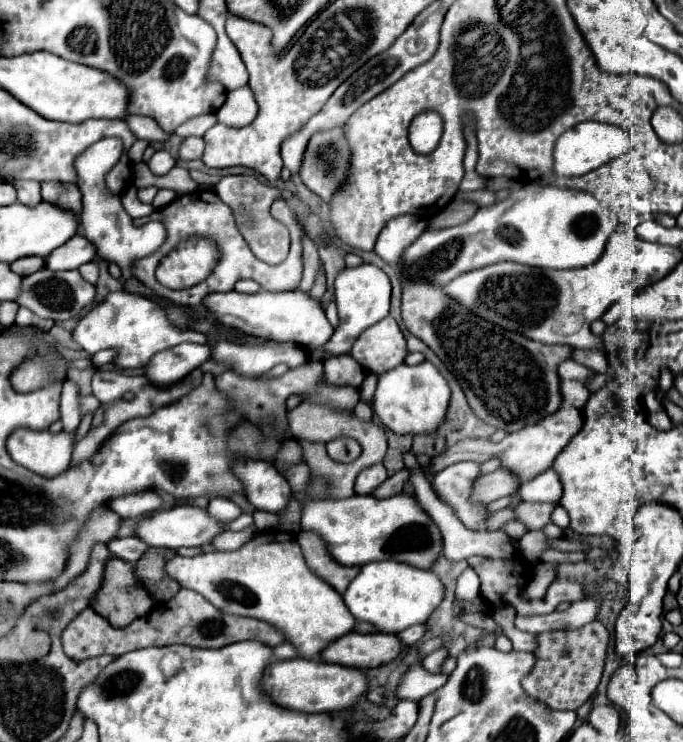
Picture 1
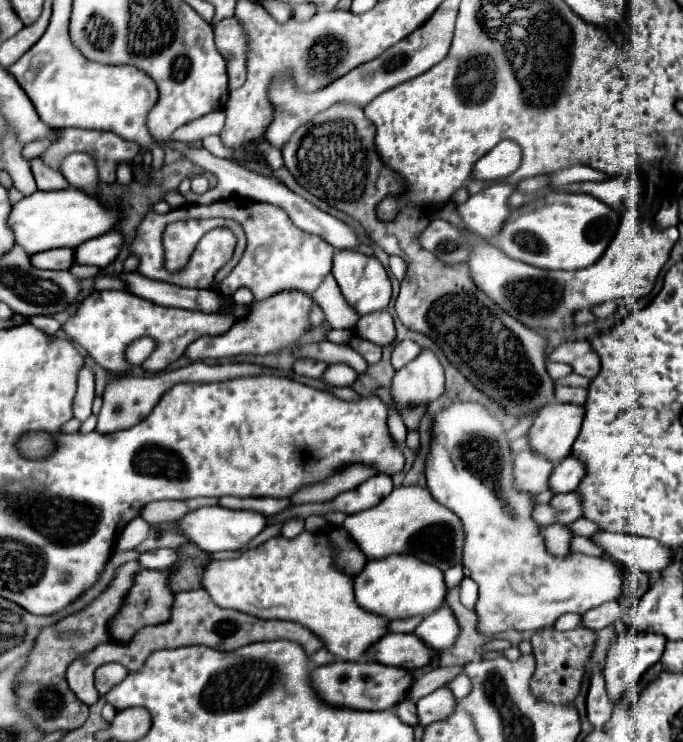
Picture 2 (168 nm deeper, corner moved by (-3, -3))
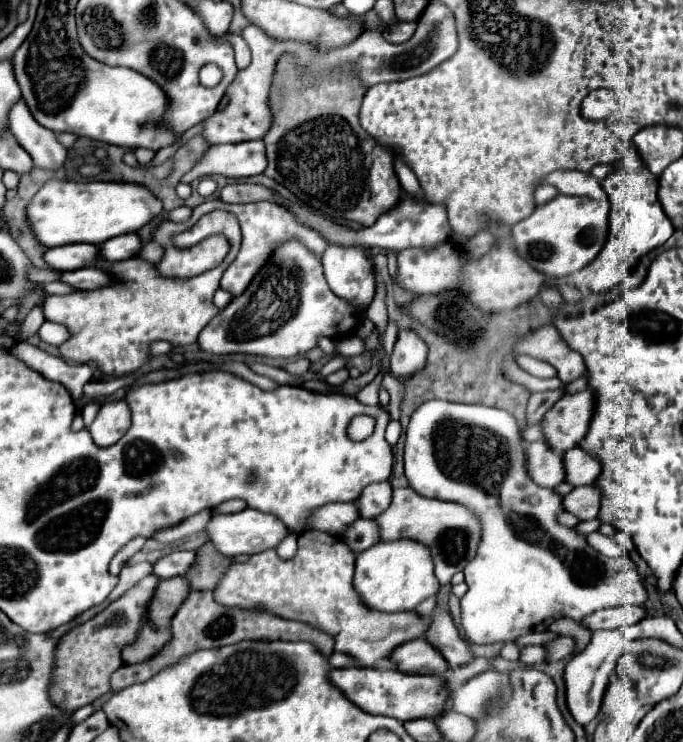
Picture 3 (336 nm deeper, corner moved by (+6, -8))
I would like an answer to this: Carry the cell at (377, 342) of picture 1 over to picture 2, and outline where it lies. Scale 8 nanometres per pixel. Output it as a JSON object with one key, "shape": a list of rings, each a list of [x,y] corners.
{"shape":[[[386,310],[370,312],[358,320],[356,334],[368,342],[374,342],[378,346],[386,346],[386,344],[394,342],[394,338],[396,338],[394,320]]]}

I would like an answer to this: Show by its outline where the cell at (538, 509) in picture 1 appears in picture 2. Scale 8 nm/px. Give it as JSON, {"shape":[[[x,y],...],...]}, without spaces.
{"shape":[[[578,492],[556,494],[550,504],[558,510],[558,524],[572,524],[582,518],[582,500]]]}

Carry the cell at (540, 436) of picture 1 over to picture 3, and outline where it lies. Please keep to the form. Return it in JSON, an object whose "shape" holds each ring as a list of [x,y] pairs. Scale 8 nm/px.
{"shape":[[[589,389],[561,397],[543,417],[543,439],[547,445],[557,451],[565,453],[585,437],[589,421],[593,415],[593,393]]]}

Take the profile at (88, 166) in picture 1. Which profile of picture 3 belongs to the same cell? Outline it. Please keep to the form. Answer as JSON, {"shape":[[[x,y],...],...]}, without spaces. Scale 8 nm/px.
{"shape":[[[23,99],[13,105],[9,121],[11,121],[11,133],[15,135],[19,145],[31,155],[35,167],[43,167],[45,171],[57,171],[65,165],[67,149],[59,145],[53,131],[41,127],[33,119]]]}

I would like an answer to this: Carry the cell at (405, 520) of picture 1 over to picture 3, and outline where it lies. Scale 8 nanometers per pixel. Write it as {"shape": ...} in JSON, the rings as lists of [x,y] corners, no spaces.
{"shape":[[[411,487],[393,489],[389,509],[383,511],[383,515],[377,515],[375,523],[379,527],[379,541],[415,539],[417,543],[423,543],[431,551],[435,561],[435,575],[441,585],[449,585],[449,579],[457,571],[463,571],[463,567],[473,559],[481,539],[481,525],[469,509],[457,503],[421,497]]]}

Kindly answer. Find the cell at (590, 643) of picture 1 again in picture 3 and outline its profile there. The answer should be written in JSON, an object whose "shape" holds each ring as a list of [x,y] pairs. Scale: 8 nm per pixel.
{"shape":[[[555,637],[553,641],[545,643],[543,649],[547,651],[545,661],[559,661],[559,659],[565,659],[567,655],[574,652],[575,641],[571,637]]]}

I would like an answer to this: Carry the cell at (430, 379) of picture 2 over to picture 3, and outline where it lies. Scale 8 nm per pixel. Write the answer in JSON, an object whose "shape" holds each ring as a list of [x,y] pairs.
{"shape":[[[401,331],[391,357],[391,371],[397,377],[417,375],[427,365],[427,345],[413,333]]]}

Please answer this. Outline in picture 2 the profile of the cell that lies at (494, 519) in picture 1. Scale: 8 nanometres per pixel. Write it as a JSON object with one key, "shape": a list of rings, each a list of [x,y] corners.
{"shape":[[[540,504],[534,508],[534,520],[540,522],[542,526],[548,526],[548,524],[554,524],[556,522],[556,510],[548,504]]]}

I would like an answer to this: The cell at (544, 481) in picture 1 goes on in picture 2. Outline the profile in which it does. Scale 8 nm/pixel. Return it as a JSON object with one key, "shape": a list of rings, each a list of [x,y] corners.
{"shape":[[[570,454],[552,472],[550,490],[556,494],[564,494],[564,490],[576,490],[584,476],[586,476],[584,462],[580,458],[576,458],[574,454]]]}

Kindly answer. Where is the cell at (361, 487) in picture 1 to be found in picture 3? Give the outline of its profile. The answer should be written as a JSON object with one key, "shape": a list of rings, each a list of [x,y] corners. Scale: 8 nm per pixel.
{"shape":[[[389,481],[367,485],[361,491],[359,499],[355,501],[355,505],[359,507],[359,517],[371,519],[371,517],[383,513],[389,507],[389,503],[391,503],[391,491],[393,489],[391,489]]]}

